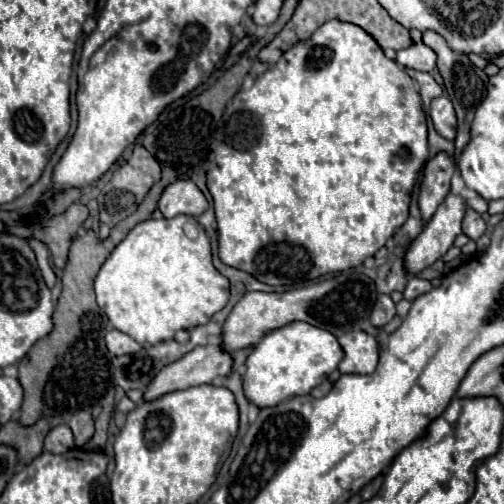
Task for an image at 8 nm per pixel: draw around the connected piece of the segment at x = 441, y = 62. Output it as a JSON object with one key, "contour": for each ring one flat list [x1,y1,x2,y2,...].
{"contour":[[424,30,424,32,422,32,422,42,436,52,436,56,438,56,438,70,440,70,440,74,442,74,442,78,444,78,444,88,446,88,452,104,454,104,454,110,456,110,456,116,458,116,458,136,456,136,456,140,454,140,454,146,456,146,454,156,460,156,462,150,466,148,468,140,470,140,470,124,472,124,474,112,476,112,476,108,480,106,482,98,486,96,488,76,486,76,484,70,480,70,478,66,474,66,464,54,452,52,452,50,448,48,446,40,444,40,440,34,436,34,436,32,432,32,432,30]]}

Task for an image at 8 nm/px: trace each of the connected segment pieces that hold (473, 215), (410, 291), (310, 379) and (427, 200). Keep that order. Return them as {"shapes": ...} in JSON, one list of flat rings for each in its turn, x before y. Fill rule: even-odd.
{"shapes":[[[466,208,466,214,464,214,464,220,462,220,462,232,472,238,472,240,478,240,482,234,484,234,484,228,486,228,486,222,482,220,482,216,478,212,474,212,472,208]],[[414,276,408,280,406,288,403,291,403,297,409,301,413,301,419,295,430,291,431,288,432,284,430,281]],[[290,322,268,332,250,352,246,374,242,376,244,394,258,408,270,408,286,398,310,394,312,388,322,384,338,368,340,360,342,352,336,336,304,322]],[[438,152,434,158,430,158,422,172,422,186,420,186,420,212,424,220,430,220,430,216,436,212,436,208,444,202,444,198,450,192,450,178,454,174,456,166,454,160,446,152]]]}

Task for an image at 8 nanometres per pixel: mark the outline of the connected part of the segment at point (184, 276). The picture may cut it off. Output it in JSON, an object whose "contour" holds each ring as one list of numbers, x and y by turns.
{"contour":[[174,216,136,224,96,276,98,306,116,330,140,344,158,344,174,338,178,330,208,324,228,302,228,280,212,264,210,240,202,228,196,238,190,238,184,230,186,224,196,224,196,220,192,216]]}

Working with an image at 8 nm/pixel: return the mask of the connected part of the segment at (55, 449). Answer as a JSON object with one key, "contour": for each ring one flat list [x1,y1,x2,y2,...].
{"contour":[[66,424,54,426,44,440,44,450,50,454,62,454,72,448,74,448,74,438,72,438,72,430]]}

